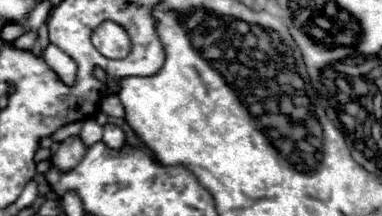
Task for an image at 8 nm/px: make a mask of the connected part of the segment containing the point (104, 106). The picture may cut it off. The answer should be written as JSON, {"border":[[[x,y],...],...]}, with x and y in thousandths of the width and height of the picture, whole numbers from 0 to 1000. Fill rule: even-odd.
{"border":[[[304,431],[272,440],[272,458],[262,468],[262,514],[277,532],[293,532],[293,542],[325,542],[325,505],[319,505],[319,477]]]}

